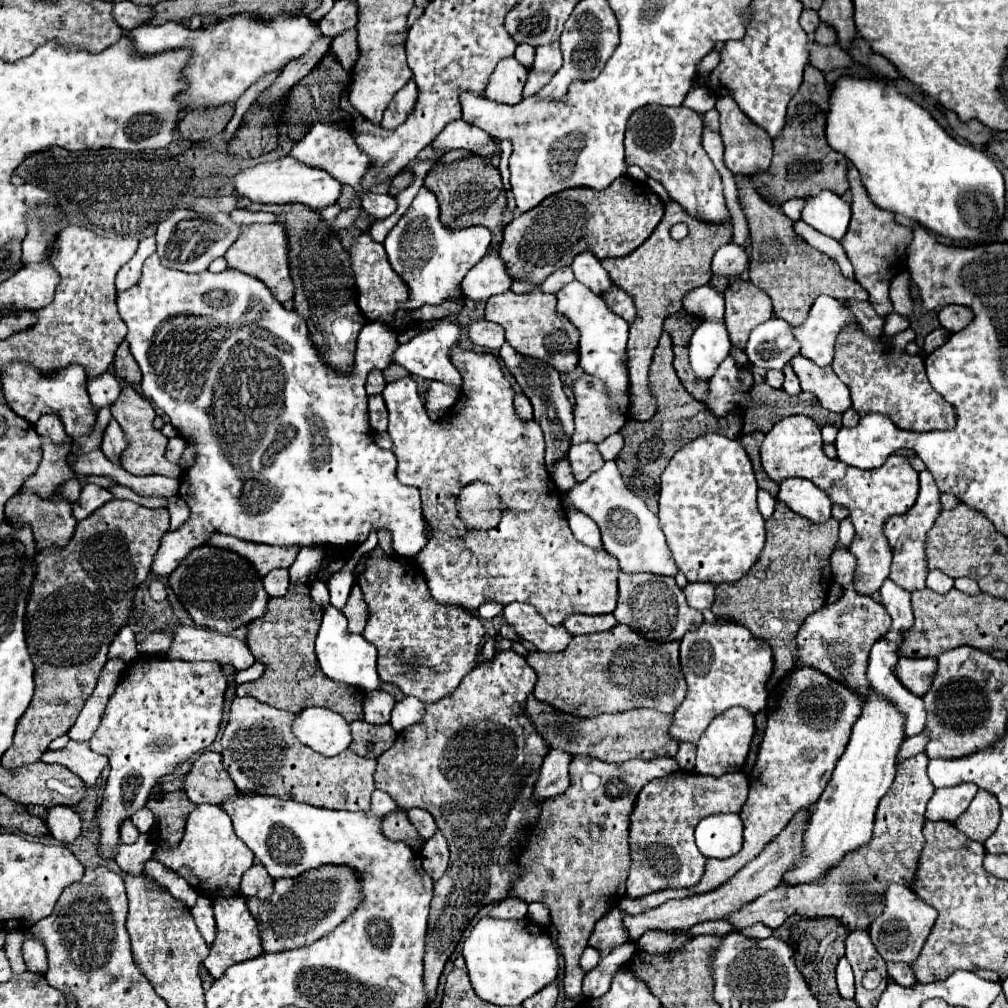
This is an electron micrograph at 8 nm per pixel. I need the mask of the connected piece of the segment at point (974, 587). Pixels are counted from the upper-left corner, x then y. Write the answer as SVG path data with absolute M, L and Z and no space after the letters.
M956 578L954 580L954 588L960 590L960 592L966 592L966 594L978 594L978 584L970 578Z

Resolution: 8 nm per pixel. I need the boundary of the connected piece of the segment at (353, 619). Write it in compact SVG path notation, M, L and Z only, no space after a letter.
M354 584L352 592L350 592L350 598L348 598L348 604L342 610L342 614L348 618L350 632L362 634L364 624L368 620L368 608L366 608L366 602L364 602L364 596L362 596L362 590L360 590L358 584Z

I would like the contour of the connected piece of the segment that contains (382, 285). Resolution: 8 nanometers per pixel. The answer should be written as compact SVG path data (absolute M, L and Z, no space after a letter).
M362 232L358 238L354 238L352 246L350 246L350 262L352 262L352 272L354 272L354 280L356 280L356 290L358 290L358 306L364 312L364 316L368 318L368 322L382 322L388 328L392 328L394 332L404 332L408 328L420 326L422 322L432 322L432 320L440 320L448 314L460 314L460 310L464 308L464 300L452 298L452 300L444 300L438 306L430 306L424 304L416 310L406 310L406 302L410 300L410 290L406 286L406 282L400 280L400 276L392 270L384 246L376 240L372 240L370 232Z

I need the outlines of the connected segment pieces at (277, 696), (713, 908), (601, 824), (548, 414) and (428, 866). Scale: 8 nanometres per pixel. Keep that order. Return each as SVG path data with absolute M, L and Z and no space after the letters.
M290 584L286 596L270 598L266 614L246 626L246 644L252 656L266 666L264 674L254 682L238 684L236 696L252 696L260 702L274 704L274 708L290 710L294 714L308 706L320 706L342 714L348 722L360 720L364 716L364 692L356 686L330 680L322 674L318 666L314 654L314 640L322 622L322 612L324 610L310 598L308 584Z
M808 810L798 812L790 820L790 824L754 860L750 860L742 870L738 870L720 888L716 888L708 894L692 896L692 898L668 900L648 912L642 912L636 916L622 916L622 924L628 932L630 942L638 942L638 938L648 930L668 930L668 932L670 930L686 930L686 928L692 928L694 924L704 922L704 920L720 920L722 916L726 916L726 912L734 912L734 908L740 908L742 904L748 904L748 902L756 900L758 896L762 896L764 892L776 888L778 876L782 876L782 872L786 872L786 868L790 868L790 860L794 860L794 856L798 856L798 848L802 848L802 832L806 830L808 816L810 816Z
M576 756L570 762L570 788L542 802L540 820L534 826L528 838L526 848L518 856L518 876L510 884L510 898L520 898L524 902L542 902L550 910L552 924L558 928L558 946L566 960L564 974L564 990L566 996L574 1002L582 1002L582 980L584 970L578 966L580 954L588 946L588 936L594 930L596 920L600 920L610 908L616 908L626 892L626 876L630 868L630 848L628 848L628 824L634 808L634 800L642 786L646 786L654 778L662 778L670 772L678 770L674 758L658 758L658 760L630 760L622 764L608 764L594 760L590 756Z
M504 344L500 348L500 358L534 406L534 420L540 424L546 438L546 468L550 468L550 464L558 456L566 456L570 448L570 436L572 436L572 404L568 402L568 396L564 394L560 376L554 368L550 368L550 364L536 358L526 358L518 354L510 344Z
M436 830L436 834L426 840L420 856L422 856L424 870L436 882L444 874L444 870L448 868L448 858L450 858L450 850L448 850L448 844L446 844L446 838L442 836L440 830Z

